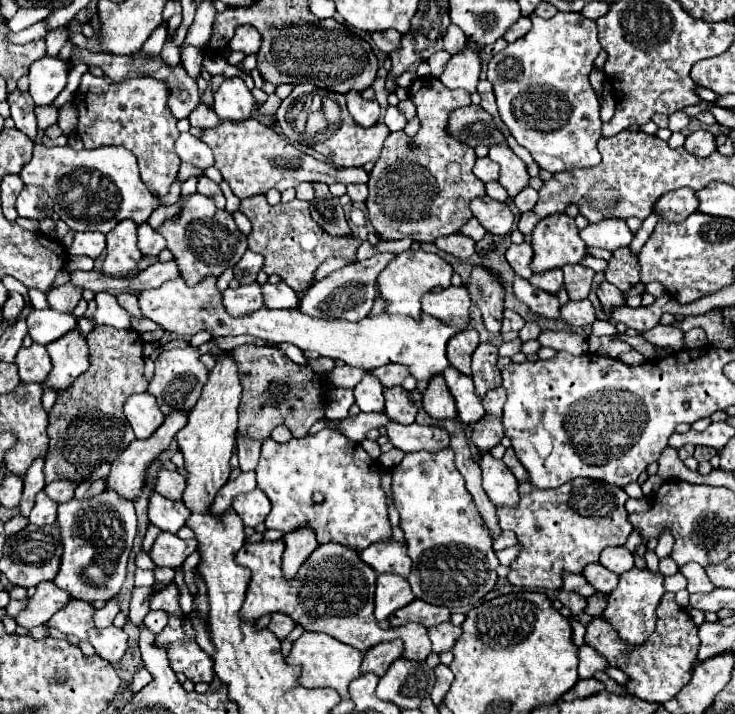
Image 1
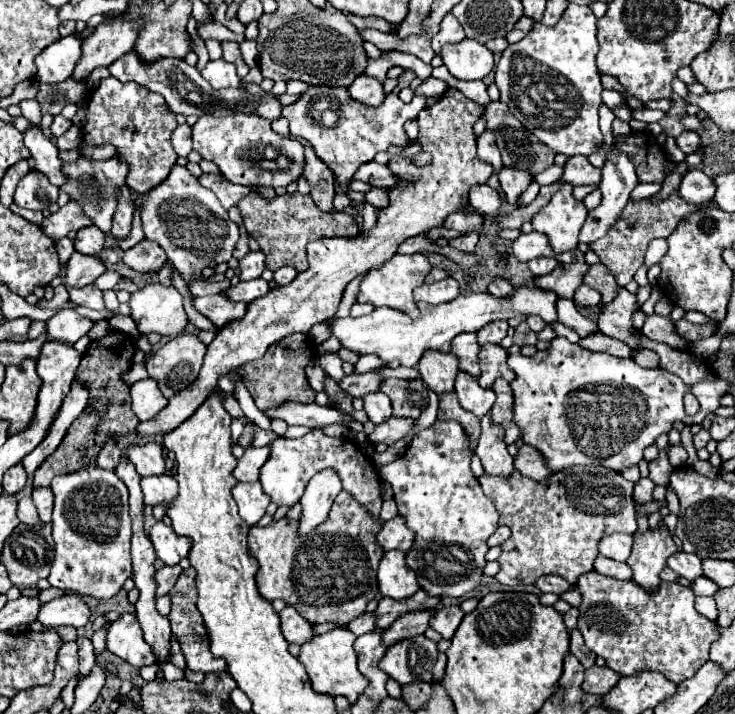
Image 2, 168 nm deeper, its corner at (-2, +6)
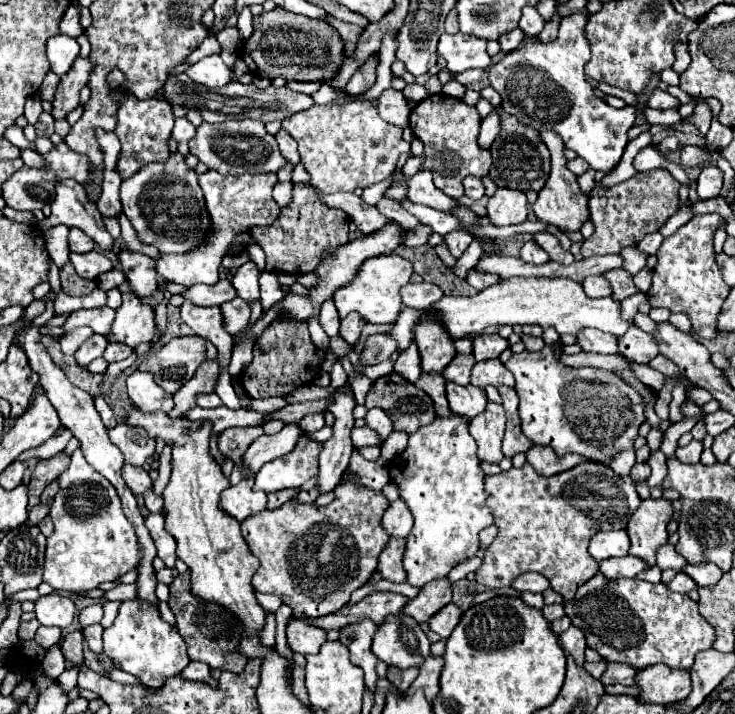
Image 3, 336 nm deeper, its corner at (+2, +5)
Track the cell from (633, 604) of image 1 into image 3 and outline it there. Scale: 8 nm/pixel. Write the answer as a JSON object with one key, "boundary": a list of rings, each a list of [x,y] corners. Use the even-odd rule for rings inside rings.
{"boundary":[[[658,498],[658,500],[644,500],[636,514],[632,514],[626,532],[632,540],[630,554],[642,558],[648,566],[656,564],[656,550],[664,542],[668,542],[666,524],[674,514],[672,502]]]}

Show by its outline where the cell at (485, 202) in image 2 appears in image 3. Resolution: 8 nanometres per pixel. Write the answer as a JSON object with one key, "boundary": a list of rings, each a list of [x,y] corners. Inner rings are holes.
{"boundary":[[[476,176],[464,178],[464,192],[466,192],[468,198],[480,200],[484,196],[484,184],[482,184],[482,180],[476,178]]]}

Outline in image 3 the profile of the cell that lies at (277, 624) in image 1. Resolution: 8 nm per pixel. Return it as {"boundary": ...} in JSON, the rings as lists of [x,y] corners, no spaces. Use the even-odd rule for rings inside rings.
{"boundary":[[[304,620],[290,622],[286,628],[286,636],[288,636],[288,646],[302,656],[316,654],[320,650],[320,646],[326,642],[326,632]]]}

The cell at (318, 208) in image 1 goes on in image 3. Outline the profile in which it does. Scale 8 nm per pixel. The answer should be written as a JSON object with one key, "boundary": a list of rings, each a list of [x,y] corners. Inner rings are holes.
{"boundary":[[[280,128],[280,132],[276,134],[276,140],[278,140],[278,148],[280,148],[282,156],[286,158],[286,162],[288,164],[298,164],[300,162],[300,154],[298,154],[296,140],[284,128]]]}

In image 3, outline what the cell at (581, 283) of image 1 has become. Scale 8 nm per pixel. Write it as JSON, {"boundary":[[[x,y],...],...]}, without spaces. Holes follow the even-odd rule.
{"boundary":[[[624,268],[610,270],[604,276],[610,280],[610,284],[612,284],[612,298],[616,298],[616,300],[624,300],[624,298],[628,298],[628,296],[638,292],[632,276]]]}

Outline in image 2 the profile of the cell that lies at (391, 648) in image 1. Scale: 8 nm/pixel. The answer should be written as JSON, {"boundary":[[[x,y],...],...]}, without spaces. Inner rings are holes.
{"boundary":[[[416,611],[416,613],[408,613],[406,617],[396,619],[388,629],[382,631],[384,645],[392,647],[396,641],[422,635],[428,629],[428,621],[430,621],[432,613],[434,611]]]}

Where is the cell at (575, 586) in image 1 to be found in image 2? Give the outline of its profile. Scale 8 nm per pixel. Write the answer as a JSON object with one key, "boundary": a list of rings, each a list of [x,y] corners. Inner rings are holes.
{"boundary":[[[594,571],[584,573],[576,587],[582,593],[578,629],[586,647],[604,657],[606,665],[622,677],[654,671],[680,685],[708,661],[708,649],[718,637],[716,623],[694,609],[696,595],[690,587],[662,583],[660,591],[650,595],[634,581],[618,581]]]}

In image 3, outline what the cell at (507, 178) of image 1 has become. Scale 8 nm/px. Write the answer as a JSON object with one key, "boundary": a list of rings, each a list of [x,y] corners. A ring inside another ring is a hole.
{"boundary":[[[500,188],[488,200],[488,220],[494,226],[510,226],[520,224],[528,218],[528,200],[526,194],[520,190]]]}

